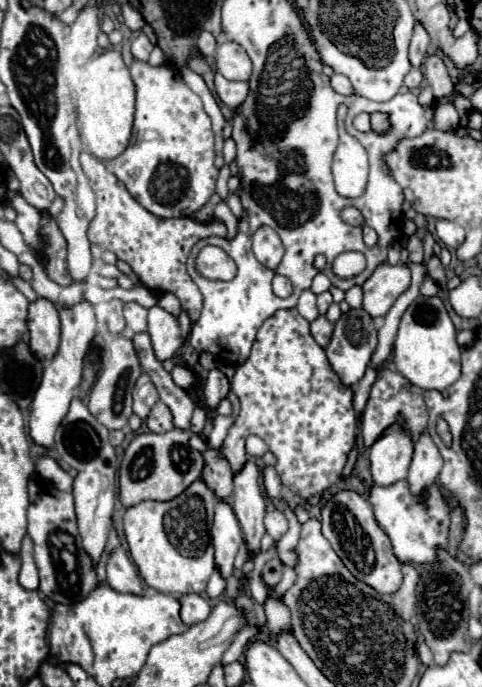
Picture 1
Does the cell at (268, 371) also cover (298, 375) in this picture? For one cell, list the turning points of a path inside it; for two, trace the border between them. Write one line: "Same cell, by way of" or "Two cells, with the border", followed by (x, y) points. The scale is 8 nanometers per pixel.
Same cell, by way of (274, 378)

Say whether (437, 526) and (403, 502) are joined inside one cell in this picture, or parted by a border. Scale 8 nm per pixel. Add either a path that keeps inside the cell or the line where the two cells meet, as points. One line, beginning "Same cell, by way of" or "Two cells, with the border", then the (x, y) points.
Same cell, by way of (406, 518)

